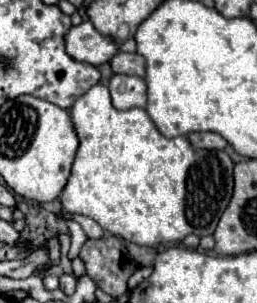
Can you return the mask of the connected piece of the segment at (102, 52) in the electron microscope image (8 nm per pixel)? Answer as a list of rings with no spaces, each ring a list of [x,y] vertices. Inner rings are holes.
[[[85,20],[79,26],[73,26],[65,36],[65,44],[67,44],[67,54],[71,58],[89,62],[93,66],[107,64],[113,58],[113,54],[119,52],[115,40],[103,36],[89,20]]]

